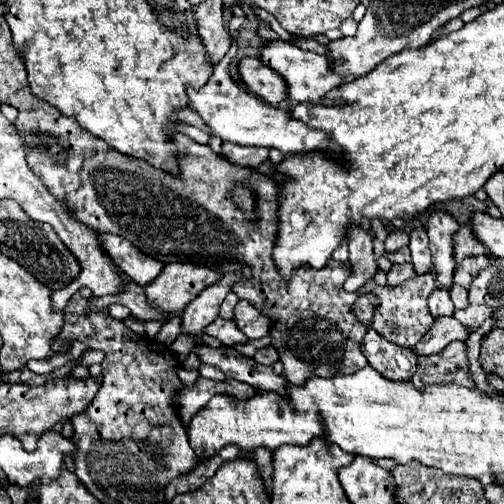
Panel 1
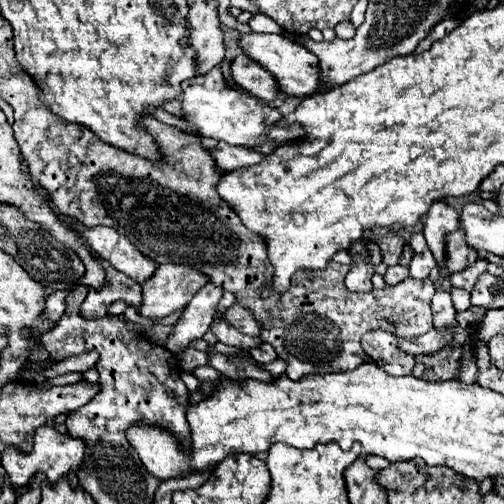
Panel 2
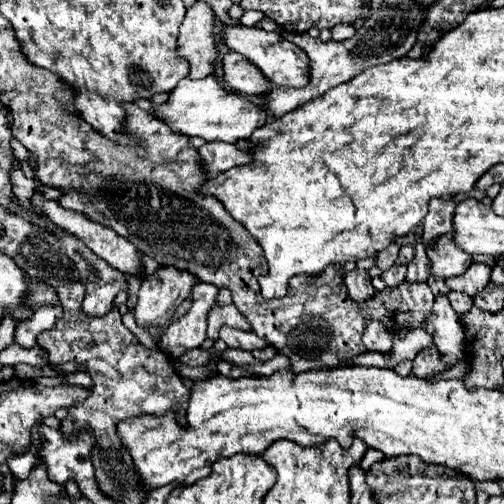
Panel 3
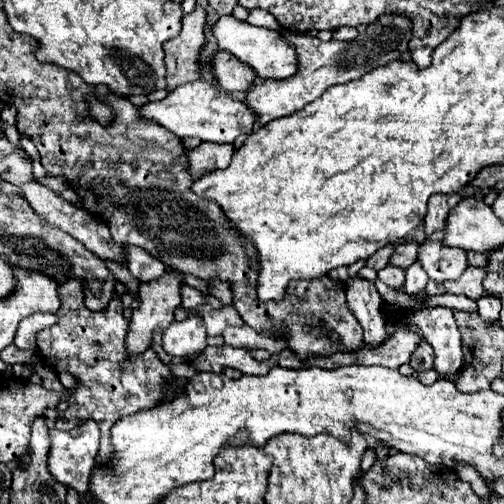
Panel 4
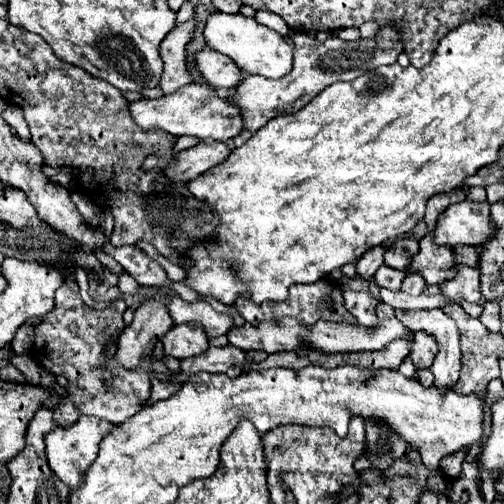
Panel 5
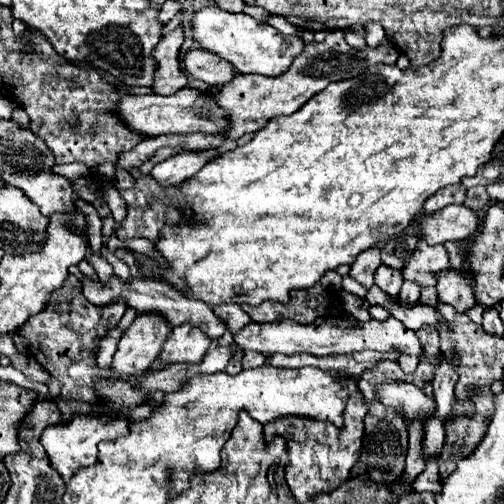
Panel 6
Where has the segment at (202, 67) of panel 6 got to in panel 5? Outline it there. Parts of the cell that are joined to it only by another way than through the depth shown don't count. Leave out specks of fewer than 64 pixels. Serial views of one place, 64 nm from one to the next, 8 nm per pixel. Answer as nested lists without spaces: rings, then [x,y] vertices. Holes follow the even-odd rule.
[[[212,48],[200,50],[194,58],[194,66],[212,88],[234,88],[234,84],[244,78],[244,72],[240,72],[228,56]]]

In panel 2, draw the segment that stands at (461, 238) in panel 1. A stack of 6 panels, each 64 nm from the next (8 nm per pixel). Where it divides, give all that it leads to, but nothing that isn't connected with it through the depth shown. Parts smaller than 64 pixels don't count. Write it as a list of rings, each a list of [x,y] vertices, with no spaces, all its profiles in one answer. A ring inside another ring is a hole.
[[[456,230],[446,236],[446,256],[444,256],[444,268],[454,274],[468,268],[472,262],[476,262],[476,250],[468,248],[464,242],[464,232]]]

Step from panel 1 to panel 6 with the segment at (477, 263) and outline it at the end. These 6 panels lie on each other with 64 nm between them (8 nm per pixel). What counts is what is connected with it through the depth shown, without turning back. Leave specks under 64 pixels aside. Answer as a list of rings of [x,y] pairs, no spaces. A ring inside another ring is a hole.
[[[444,270],[440,276],[436,276],[436,292],[438,302],[450,304],[456,308],[456,312],[466,312],[476,304],[476,298],[472,294],[472,288],[468,280],[464,280],[464,272]]]

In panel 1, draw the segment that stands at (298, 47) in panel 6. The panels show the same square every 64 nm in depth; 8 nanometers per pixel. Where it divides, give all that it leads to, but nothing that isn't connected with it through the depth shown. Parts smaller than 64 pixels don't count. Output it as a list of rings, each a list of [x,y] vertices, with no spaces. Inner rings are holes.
[[[284,40],[262,42],[258,48],[258,56],[260,56],[260,62],[264,62],[264,66],[272,68],[284,78],[286,88],[288,88],[288,98],[292,102],[322,102],[326,92],[330,92],[342,82],[340,76],[328,68],[328,58],[316,52],[302,50],[294,46],[292,42],[284,42]]]

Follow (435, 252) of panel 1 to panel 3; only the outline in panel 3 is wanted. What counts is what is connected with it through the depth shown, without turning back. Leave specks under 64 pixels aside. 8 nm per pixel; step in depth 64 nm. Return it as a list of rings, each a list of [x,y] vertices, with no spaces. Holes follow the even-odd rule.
[[[432,198],[430,200],[430,210],[424,218],[424,242],[432,244],[434,238],[438,238],[440,234],[452,232],[452,216],[454,216],[454,208],[456,202],[444,200],[444,198]]]

